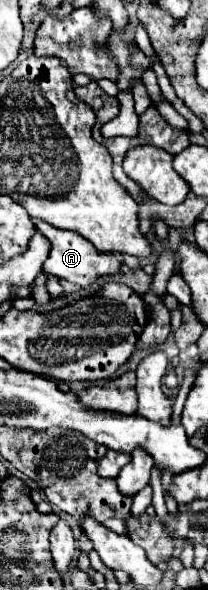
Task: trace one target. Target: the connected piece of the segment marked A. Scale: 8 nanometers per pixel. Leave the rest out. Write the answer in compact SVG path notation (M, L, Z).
M35 221L35 227L51 241L51 253L49 253L49 259L45 261L45 265L43 265L45 273L57 275L59 279L65 279L65 281L69 281L69 283L73 283L81 289L91 287L93 281L97 281L99 277L121 273L121 261L117 259L117 255L101 253L101 251L93 249L93 245L89 245L89 241L85 241L79 233L53 229L53 225L49 225L45 221Z

